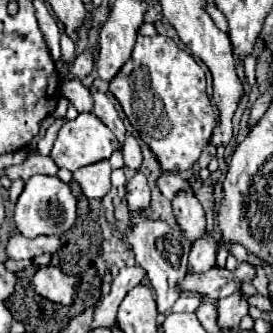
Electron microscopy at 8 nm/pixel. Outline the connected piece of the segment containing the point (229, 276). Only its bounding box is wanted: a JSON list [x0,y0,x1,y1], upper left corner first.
[181,261,255,299]

